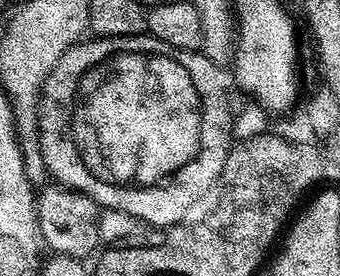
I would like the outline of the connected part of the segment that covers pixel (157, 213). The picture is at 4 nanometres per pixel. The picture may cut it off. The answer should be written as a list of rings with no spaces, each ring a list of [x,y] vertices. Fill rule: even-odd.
[[[143,34],[141,36],[99,36],[97,38],[86,38],[81,42],[74,44],[72,50],[69,50],[63,54],[63,56],[59,59],[59,62],[56,66],[52,66],[52,74],[49,78],[44,82],[44,86],[42,88],[42,101],[38,104],[38,123],[36,125],[36,131],[38,131],[38,148],[42,151],[42,164],[47,168],[48,171],[51,172],[53,179],[57,181],[57,183],[61,184],[64,188],[75,188],[77,192],[82,192],[86,196],[91,196],[95,202],[100,205],[103,209],[111,208],[112,210],[123,211],[124,214],[132,215],[146,226],[153,226],[155,228],[161,228],[163,230],[176,225],[183,223],[187,219],[186,211],[189,210],[190,207],[193,206],[194,203],[197,202],[201,196],[206,196],[210,192],[210,187],[217,185],[219,183],[222,171],[224,170],[224,166],[226,164],[226,155],[230,153],[230,149],[232,147],[232,135],[231,135],[231,121],[232,121],[232,110],[230,112],[230,100],[226,97],[226,80],[228,84],[228,76],[226,76],[221,67],[219,65],[212,63],[207,56],[203,56],[201,51],[196,52],[185,52],[184,50],[176,50],[172,46],[168,46],[164,42],[160,42],[154,36],[149,34]],[[200,126],[202,128],[202,152],[198,152],[198,160],[194,160],[194,164],[190,164],[190,154],[194,152],[194,148],[196,148],[196,134],[198,134],[198,130],[200,130]]]

